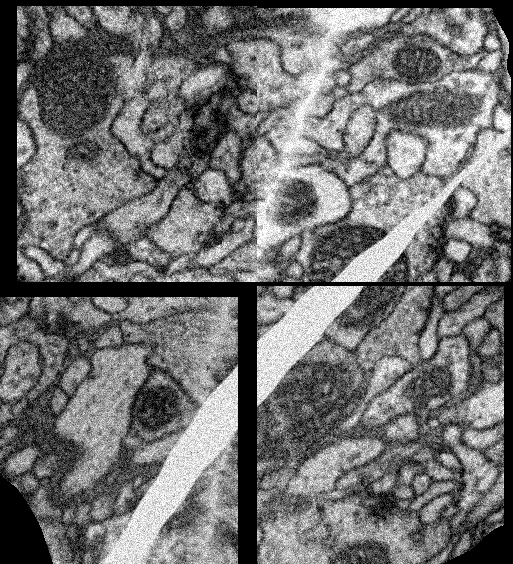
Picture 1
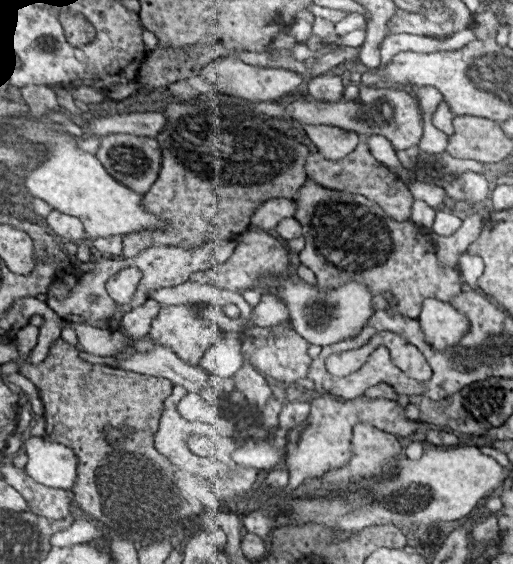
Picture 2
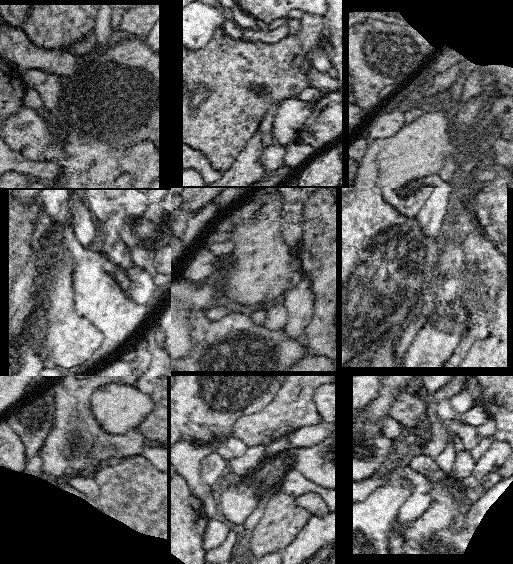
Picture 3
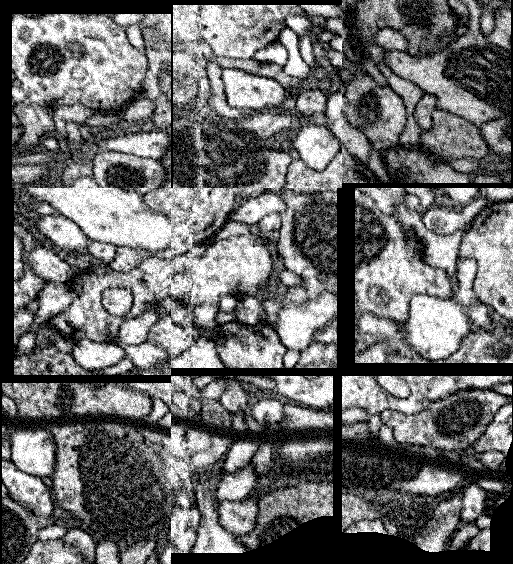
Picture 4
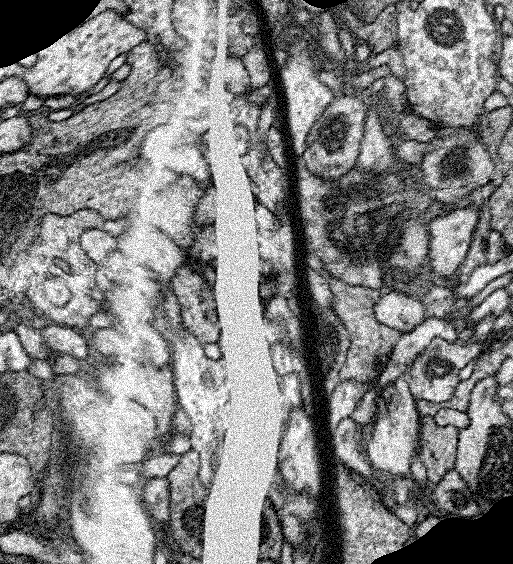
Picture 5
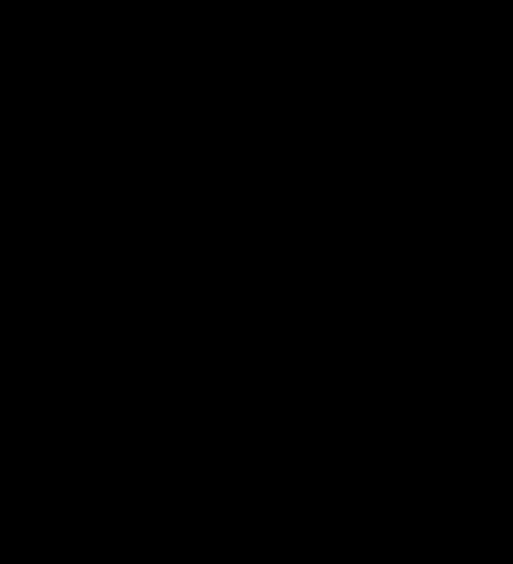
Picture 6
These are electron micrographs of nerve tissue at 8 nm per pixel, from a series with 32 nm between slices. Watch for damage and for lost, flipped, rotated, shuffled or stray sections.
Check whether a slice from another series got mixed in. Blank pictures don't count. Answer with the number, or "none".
none

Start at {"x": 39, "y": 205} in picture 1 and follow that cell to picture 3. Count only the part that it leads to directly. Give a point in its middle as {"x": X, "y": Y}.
{"x": 213, "y": 99}

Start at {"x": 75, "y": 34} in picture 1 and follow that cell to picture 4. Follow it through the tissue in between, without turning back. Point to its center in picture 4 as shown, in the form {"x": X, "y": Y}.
{"x": 134, "y": 559}

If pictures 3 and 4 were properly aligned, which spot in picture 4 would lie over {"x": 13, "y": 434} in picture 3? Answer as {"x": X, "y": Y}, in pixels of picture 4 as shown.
{"x": 494, "y": 422}

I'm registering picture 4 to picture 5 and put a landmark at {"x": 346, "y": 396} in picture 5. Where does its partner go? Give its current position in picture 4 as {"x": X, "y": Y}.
{"x": 404, "y": 213}

